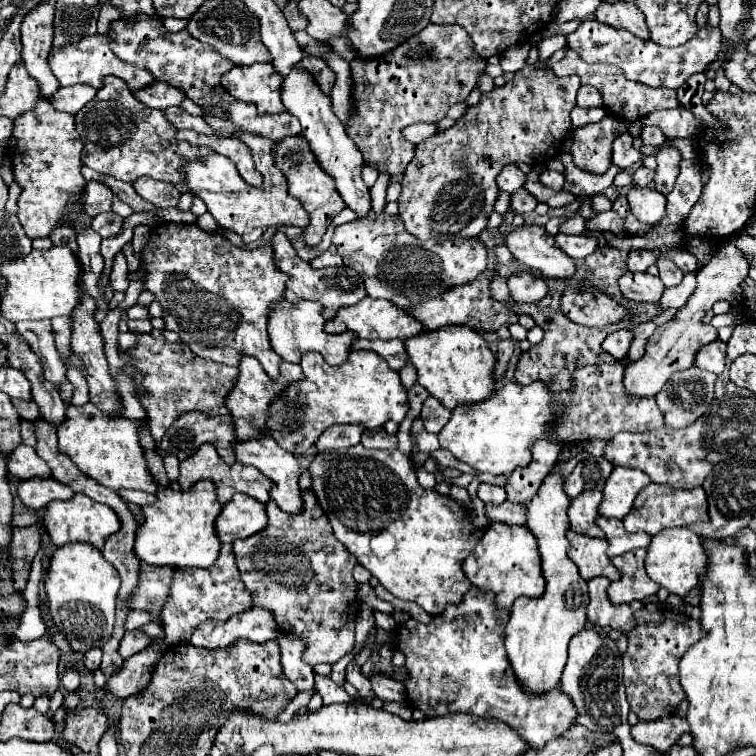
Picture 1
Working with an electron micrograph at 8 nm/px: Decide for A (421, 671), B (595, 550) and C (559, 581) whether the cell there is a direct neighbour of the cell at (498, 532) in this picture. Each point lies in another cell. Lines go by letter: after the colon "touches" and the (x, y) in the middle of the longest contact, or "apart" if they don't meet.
A: touches (494, 597)
B: apart
C: touches (540, 567)

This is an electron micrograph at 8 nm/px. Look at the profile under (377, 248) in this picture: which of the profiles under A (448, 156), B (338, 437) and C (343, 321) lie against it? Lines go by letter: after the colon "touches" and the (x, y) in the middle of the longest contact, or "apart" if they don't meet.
A: touches (431, 237)
B: apart
C: touches (388, 300)

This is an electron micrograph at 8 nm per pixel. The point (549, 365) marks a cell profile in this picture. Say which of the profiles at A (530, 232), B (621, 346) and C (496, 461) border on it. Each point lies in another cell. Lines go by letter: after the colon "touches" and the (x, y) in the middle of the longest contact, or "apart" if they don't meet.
A: touches (566, 279)
B: touches (603, 349)
C: touches (550, 384)

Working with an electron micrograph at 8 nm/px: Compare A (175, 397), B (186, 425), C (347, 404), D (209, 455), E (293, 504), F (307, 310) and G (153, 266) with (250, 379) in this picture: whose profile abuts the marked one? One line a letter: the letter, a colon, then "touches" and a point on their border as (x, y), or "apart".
A: touches (231, 390)
B: touches (233, 426)
C: touches (279, 396)
D: apart
E: touches (252, 437)
F: touches (290, 362)
G: touches (262, 366)

